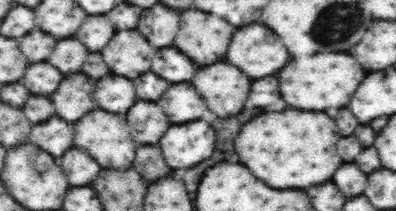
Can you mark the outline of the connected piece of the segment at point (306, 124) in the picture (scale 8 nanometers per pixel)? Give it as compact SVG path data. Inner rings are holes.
M285 110L285 112L267 112L263 116L253 118L247 122L241 132L235 138L235 152L239 156L239 162L245 164L259 180L269 184L271 188L283 190L287 188L311 188L315 184L329 182L335 174L335 170L343 164L337 154L337 142L339 134L335 132L335 122L327 118L325 114L311 114L301 110Z

